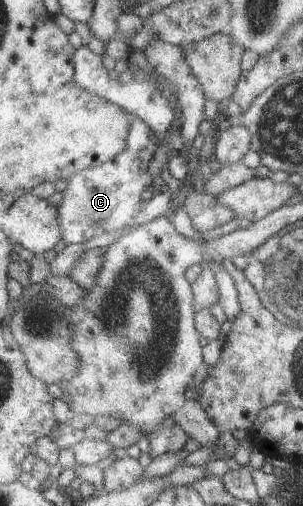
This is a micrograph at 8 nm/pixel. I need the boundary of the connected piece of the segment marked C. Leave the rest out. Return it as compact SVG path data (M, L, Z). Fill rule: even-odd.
M125 111L132 121L128 149L112 162L97 166L97 169L89 168L84 172L79 172L70 179L67 188L62 192L62 202L58 210L63 243L82 244L101 233L121 229L127 225L141 226L161 216L169 216L176 230L191 241L202 244L207 242L208 236L196 228L184 207L174 205L172 195L160 193L146 204L141 203L141 193L149 185L154 185L154 177L150 174L149 166L153 161L154 153L158 150L158 143L155 143L151 136L154 132L147 123L135 114Z

